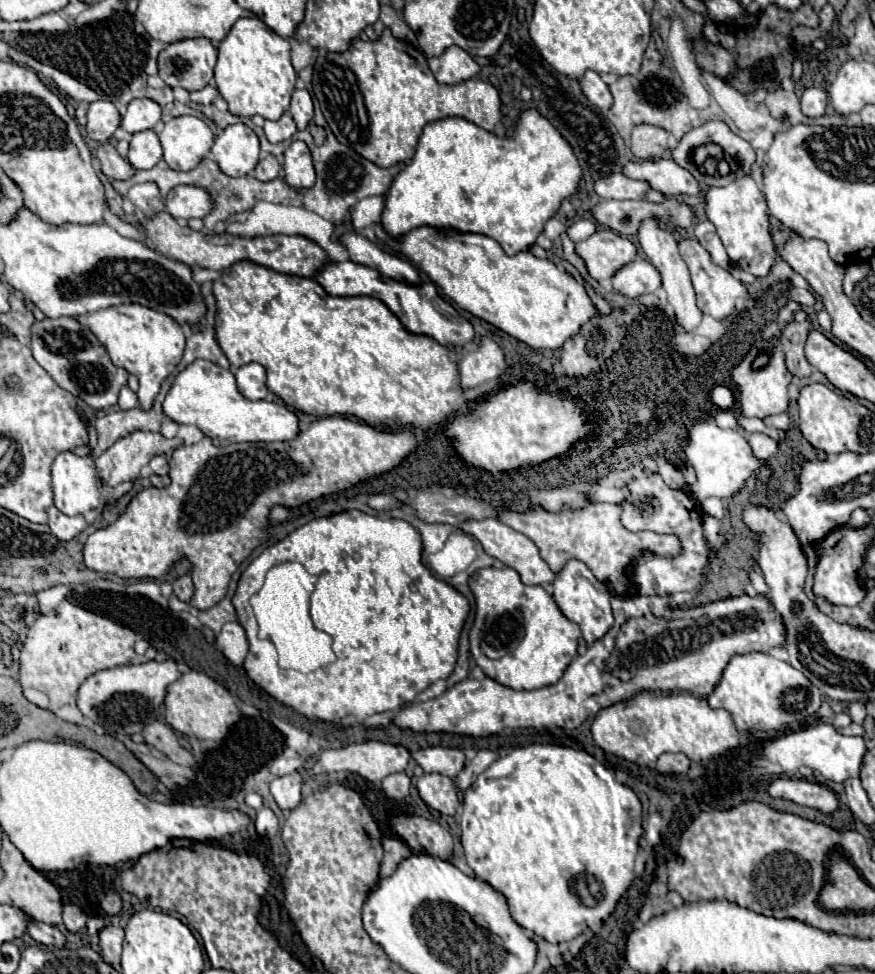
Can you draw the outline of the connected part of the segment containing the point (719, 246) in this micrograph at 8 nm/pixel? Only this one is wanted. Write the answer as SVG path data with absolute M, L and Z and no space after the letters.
M711 221L697 223L695 225L695 237L709 251L713 263L717 263L723 269L731 269L731 259L729 259L725 247L723 247L723 243L721 243L721 239L717 235L717 229L713 227Z

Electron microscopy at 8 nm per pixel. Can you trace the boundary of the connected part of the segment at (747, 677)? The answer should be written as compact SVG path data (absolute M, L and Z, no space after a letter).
M745 653L735 655L729 661L719 685L707 701L713 709L729 711L739 731L771 733L783 729L787 723L813 715L821 705L821 691L789 663L779 661L769 653Z

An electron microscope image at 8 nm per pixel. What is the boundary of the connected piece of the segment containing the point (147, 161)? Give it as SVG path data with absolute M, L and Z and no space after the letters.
M139 131L129 143L129 161L135 169L155 167L161 159L161 143L155 131Z

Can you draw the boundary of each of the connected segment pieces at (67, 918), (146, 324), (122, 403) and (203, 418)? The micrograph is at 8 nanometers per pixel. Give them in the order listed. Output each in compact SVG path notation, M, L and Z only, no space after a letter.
M65 905L65 909L63 909L63 921L65 921L67 931L77 933L77 931L81 931L85 927L87 915L77 905Z
M117 305L107 307L87 317L77 317L83 325L87 325L97 339L107 347L115 365L135 373L139 377L139 405L149 409L163 379L177 367L185 349L185 337L181 327L165 313L147 309L143 305Z
M127 385L121 389L121 395L119 395L119 407L121 409L133 409L137 405L137 393L131 391Z
M203 359L193 361L175 377L163 401L163 411L175 423L199 427L219 447L243 441L289 441L299 433L299 421L291 409L283 403L245 399L229 369Z

